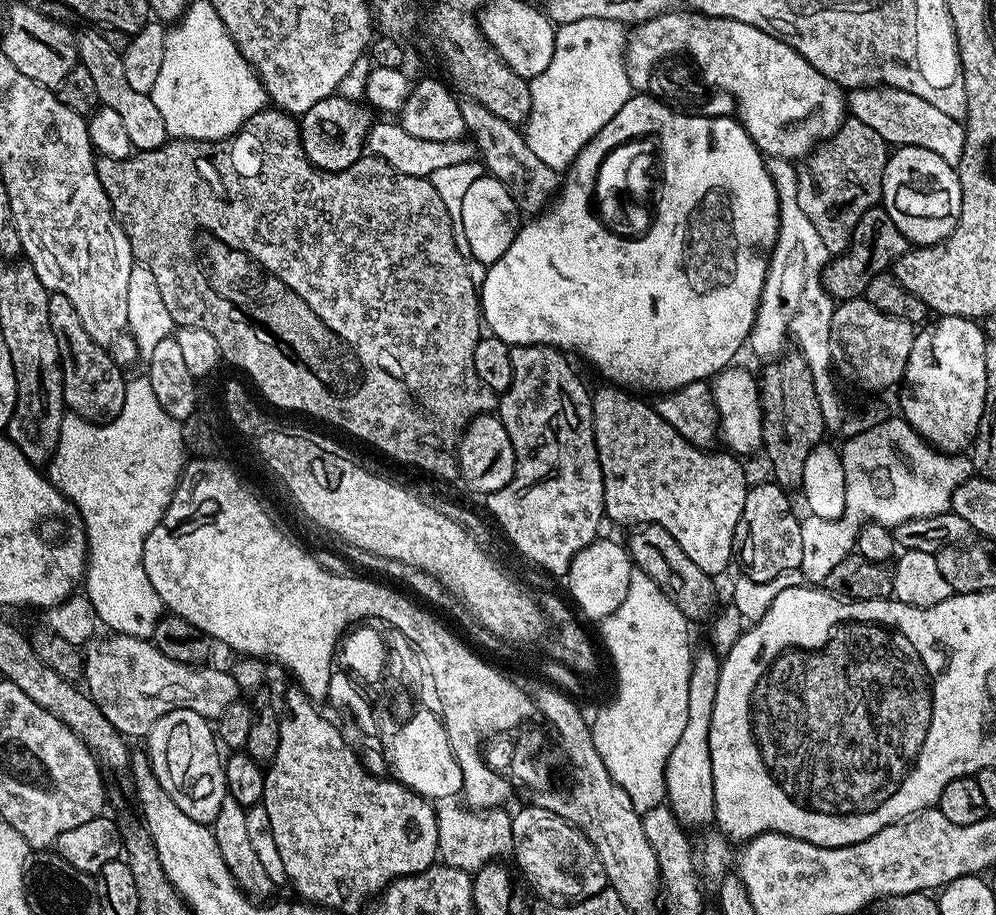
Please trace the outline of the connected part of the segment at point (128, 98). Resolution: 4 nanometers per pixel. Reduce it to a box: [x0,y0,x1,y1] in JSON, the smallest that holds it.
[76,31,170,152]

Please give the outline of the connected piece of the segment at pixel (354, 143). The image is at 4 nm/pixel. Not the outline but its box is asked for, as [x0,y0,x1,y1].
[299,94,374,172]

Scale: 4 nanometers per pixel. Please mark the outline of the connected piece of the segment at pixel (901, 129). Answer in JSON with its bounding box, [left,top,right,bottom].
[846,86,964,166]

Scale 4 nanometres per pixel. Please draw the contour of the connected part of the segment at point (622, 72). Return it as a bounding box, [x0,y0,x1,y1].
[523,18,634,174]

